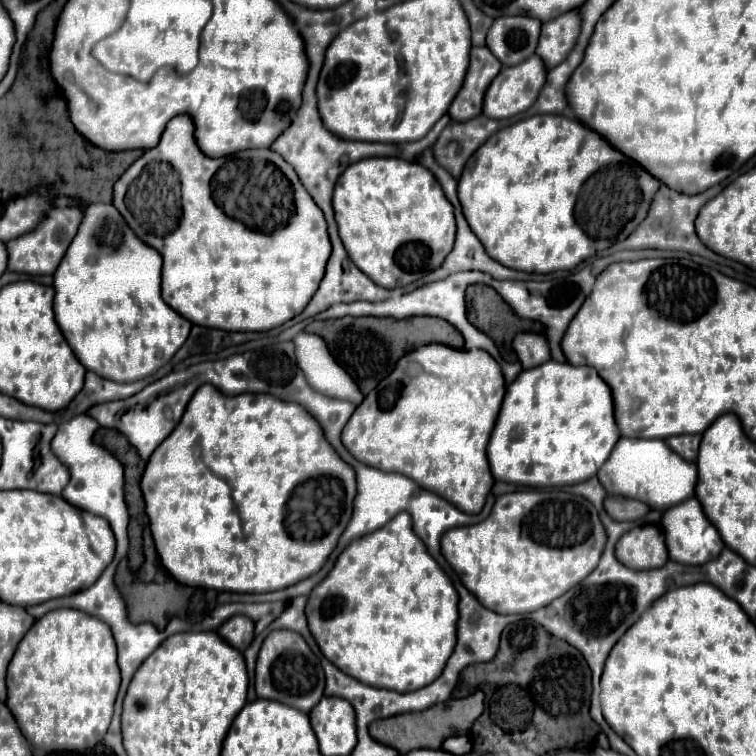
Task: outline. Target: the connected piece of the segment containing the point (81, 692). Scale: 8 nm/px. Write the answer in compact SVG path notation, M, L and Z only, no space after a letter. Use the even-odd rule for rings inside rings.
M57 609L43 615L17 645L7 669L5 705L15 715L23 737L33 749L83 751L95 747L103 739L103 733L107 733L119 683L121 677L117 667L117 649L111 629L97 617L89 617L77 609Z

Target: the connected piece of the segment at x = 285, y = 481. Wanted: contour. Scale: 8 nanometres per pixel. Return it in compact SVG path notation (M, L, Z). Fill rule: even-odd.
M203 385L195 391L191 401L187 403L187 409L179 425L149 457L149 463L141 479L141 489L143 489L143 499L145 499L145 513L151 523L149 527L153 533L155 549L159 553L161 565L171 573L175 581L183 585L207 587L215 591L263 593L263 591L277 591L293 583L299 583L301 579L311 577L325 565L329 553L335 549L337 539L347 527L353 513L355 471L333 451L331 445L327 445L317 421L301 405L287 403L265 393L243 393L243 395L227 397L221 391L217 391L213 385Z

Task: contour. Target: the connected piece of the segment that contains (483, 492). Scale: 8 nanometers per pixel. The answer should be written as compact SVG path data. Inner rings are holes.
M425 345L401 357L395 369L363 399L343 429L343 445L365 465L411 477L427 491L439 493L463 513L479 513L493 487L493 475L485 455L489 435L505 397L499 365L479 349L455 351L445 345Z

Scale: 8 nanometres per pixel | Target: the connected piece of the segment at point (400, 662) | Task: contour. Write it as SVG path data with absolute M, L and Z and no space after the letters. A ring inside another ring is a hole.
M399 513L385 527L351 541L337 557L335 567L309 593L305 615L309 631L321 653L343 673L351 673L365 685L395 691L415 691L439 677L455 647L455 621L459 595L451 579L427 553L423 541L411 529L411 517Z

